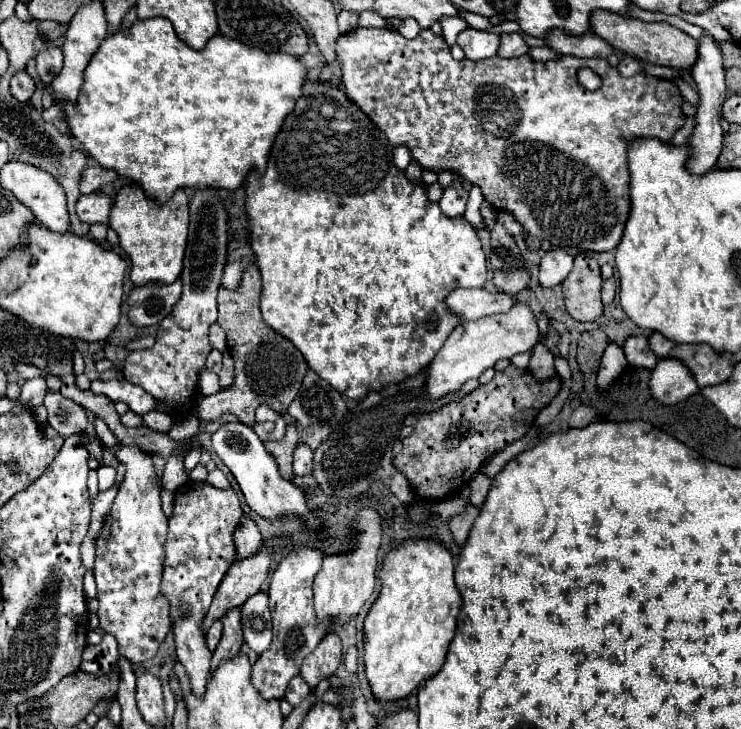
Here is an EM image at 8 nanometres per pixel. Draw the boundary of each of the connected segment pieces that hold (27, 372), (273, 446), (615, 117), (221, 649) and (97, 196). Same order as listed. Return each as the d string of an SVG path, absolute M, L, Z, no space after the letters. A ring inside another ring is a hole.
M12 361L14 365L14 371L24 377L24 379L34 379L34 377L40 377L42 371L38 371L34 365L26 365L26 363L18 363L18 361Z
M292 423L288 425L284 439L272 441L272 443L264 443L266 451L276 459L280 475L282 475L284 479L288 479L288 481L294 477L294 473L292 473L292 451L294 451L294 447L296 447L298 443L300 443L300 439L298 439L298 429L296 429L296 425L292 425Z
M356 27L354 31L338 37L336 51L338 51L338 61L342 63L342 69L344 69L342 83L344 83L346 95L350 95L350 99L354 99L354 103L358 103L358 107L362 107L362 111L366 111L366 115L370 115L370 119L386 133L386 137L390 139L390 145L392 147L406 145L412 151L412 157L426 169L432 169L432 171L450 169L462 179L478 185L484 193L484 199L496 211L508 211L522 223L522 227L530 235L530 241L528 241L530 249L538 249L540 247L538 243L542 239L548 239L554 247L560 247L560 249L586 249L586 251L614 249L622 237L622 229L624 229L628 209L630 209L628 207L630 175L628 175L628 163L626 163L628 141L634 137L656 137L662 141L670 141L676 129L684 125L682 97L678 89L674 87L674 83L670 83L668 79L646 75L646 73L640 73L634 77L622 77L618 69L612 67L606 59L582 59L582 57L572 57L572 55L560 55L558 59L540 63L540 61L532 61L528 55L522 55L514 59L490 57L482 61L468 61L468 59L454 61L450 55L450 47L446 47L444 39L440 35L434 35L430 29L424 29L416 39L406 39L398 31ZM580 67L590 67L602 77L602 87L598 91L588 91L578 85L576 71Z
M240 607L230 609L224 617L224 633L212 655L212 667L218 667L222 659L232 659L232 655L240 653L242 647L242 623L240 623Z
M96 191L90 195L82 195L76 203L76 215L80 221L92 225L92 223L108 223L110 213L110 197L104 191Z

